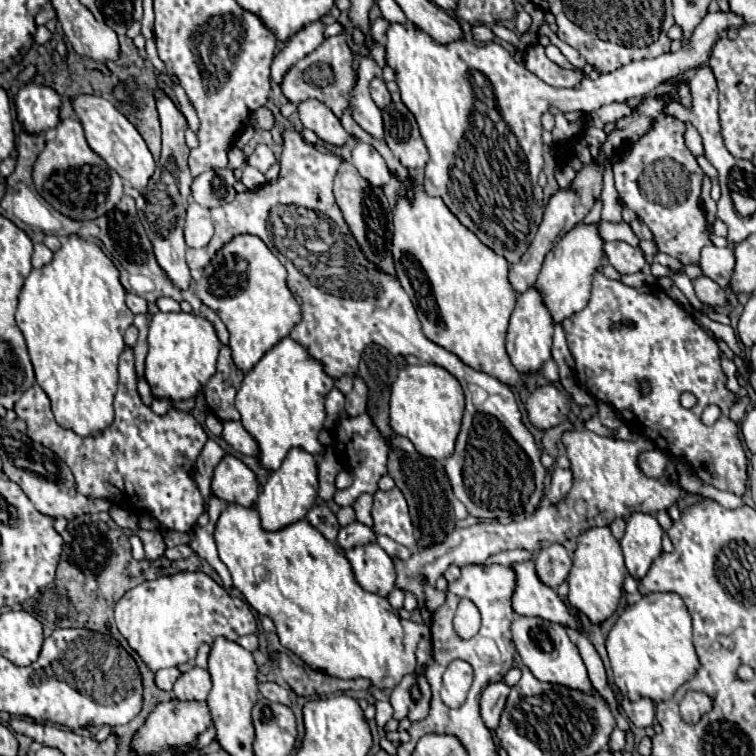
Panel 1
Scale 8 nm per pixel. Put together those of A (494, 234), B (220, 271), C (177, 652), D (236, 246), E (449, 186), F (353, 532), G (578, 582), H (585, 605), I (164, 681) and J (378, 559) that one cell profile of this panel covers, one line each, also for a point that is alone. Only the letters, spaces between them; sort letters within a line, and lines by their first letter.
A E
B D
C
F
G H
I
J

